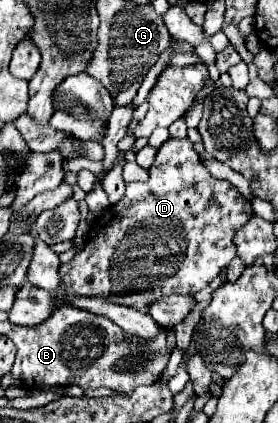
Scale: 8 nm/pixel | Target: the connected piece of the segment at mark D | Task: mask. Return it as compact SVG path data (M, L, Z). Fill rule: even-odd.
M167 139L155 155L153 165L149 167L147 181L131 181L127 183L127 191L123 199L111 205L99 219L93 221L85 247L75 253L75 257L59 267L59 275L63 277L63 285L59 293L53 295L57 305L65 305L65 293L81 293L81 295L99 295L105 301L115 301L119 305L135 307L135 295L139 295L139 281L143 277L151 277L151 287L155 287L157 295L195 295L203 287L207 287L225 265L231 263L235 253L233 237L235 233L251 219L253 209L251 203L233 187L229 181L215 179L207 167L203 165L199 153L193 143L185 139ZM165 267L175 267L175 273L165 275Z

